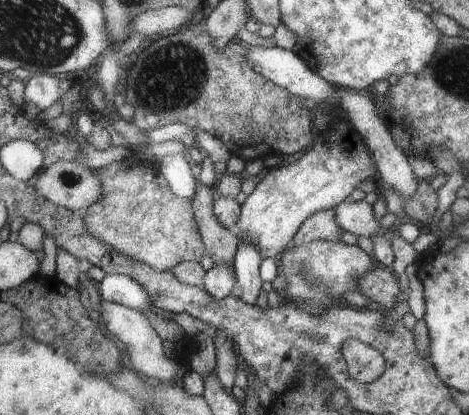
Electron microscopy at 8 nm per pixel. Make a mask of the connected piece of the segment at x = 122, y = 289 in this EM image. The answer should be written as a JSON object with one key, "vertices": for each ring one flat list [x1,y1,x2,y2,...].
{"vertices":[[107,274,98,282,100,297,105,301,117,303,139,312,147,311,152,306,147,295,133,279,122,274]]}

